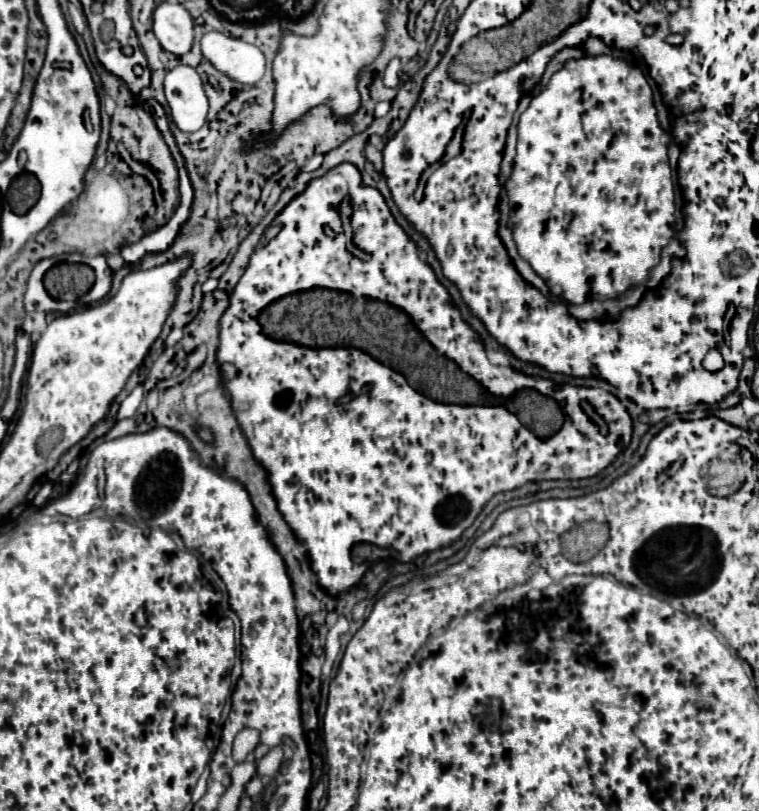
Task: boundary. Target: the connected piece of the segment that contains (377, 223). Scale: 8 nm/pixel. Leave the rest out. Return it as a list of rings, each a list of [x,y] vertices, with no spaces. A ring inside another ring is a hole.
[[[340,164],[328,170],[322,178],[310,180],[304,192],[294,196],[276,216],[276,220],[282,224],[280,232],[270,242],[256,246],[248,260],[246,272],[230,294],[228,310],[224,310],[220,318],[220,346],[216,357],[218,361],[234,364],[238,370],[236,378],[226,384],[230,390],[232,410],[238,424],[244,428],[244,436],[256,462],[266,468],[268,484],[272,486],[280,514],[284,514],[284,520],[296,534],[298,542],[306,548],[312,572],[326,594],[338,596],[340,592],[352,590],[362,582],[368,562],[354,560],[352,550],[358,544],[388,548],[398,556],[400,562],[412,562],[426,552],[446,548],[460,540],[464,530],[472,526],[476,516],[494,494],[522,488],[528,482],[594,478],[630,446],[632,418],[616,396],[600,388],[580,386],[564,386],[554,390],[548,386],[548,380],[534,380],[512,370],[510,366],[494,366],[488,362],[476,332],[452,306],[450,294],[436,280],[434,270],[420,260],[416,244],[408,240],[404,230],[394,222],[394,216],[390,214],[382,194],[376,188],[362,186],[356,166]],[[344,198],[350,198],[352,202],[352,244],[366,252],[368,258],[354,258],[346,250],[340,216],[336,212],[338,202]],[[310,288],[330,288],[348,292],[352,296],[366,296],[408,312],[424,340],[428,340],[436,352],[442,352],[442,356],[460,362],[460,368],[474,380],[480,380],[494,398],[508,400],[510,394],[522,388],[542,388],[542,394],[552,394],[552,398],[562,406],[566,418],[562,430],[556,436],[540,442],[504,404],[440,404],[414,392],[400,372],[376,362],[362,350],[316,350],[276,342],[260,334],[260,324],[256,318],[262,308],[286,294]]]

